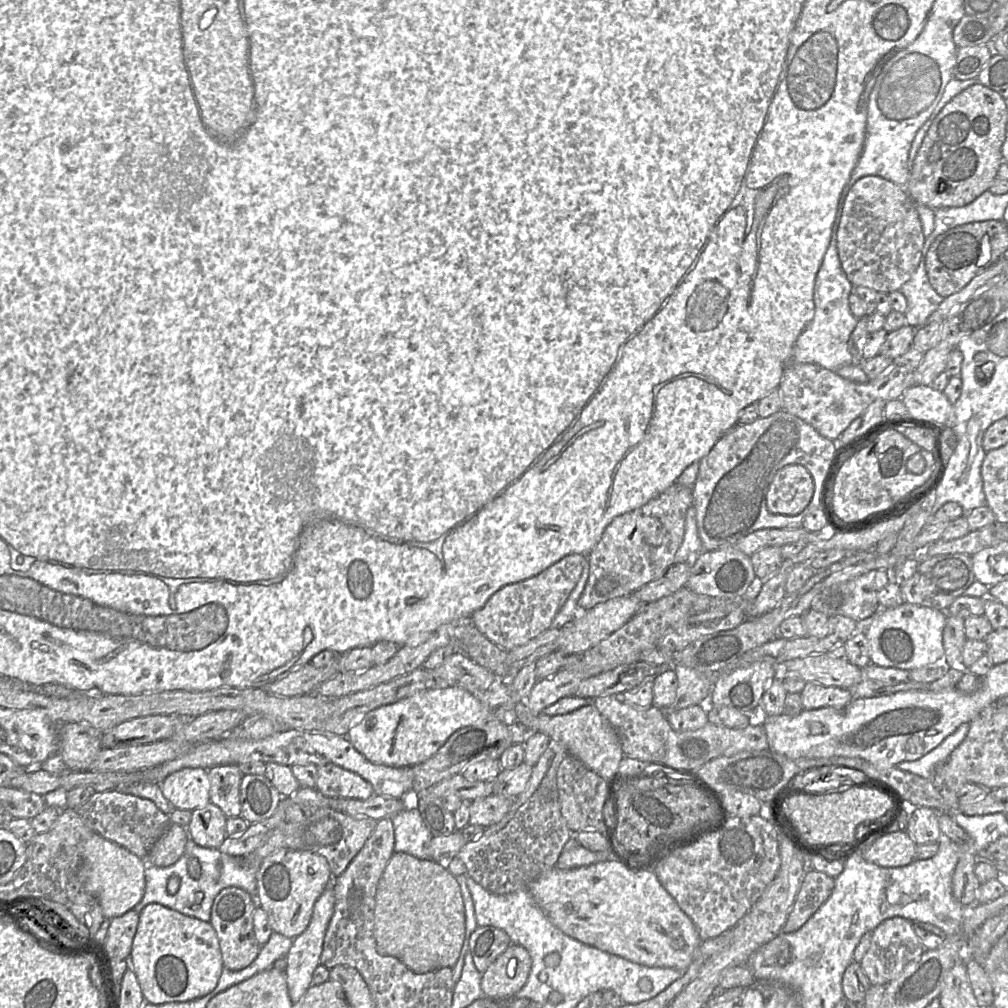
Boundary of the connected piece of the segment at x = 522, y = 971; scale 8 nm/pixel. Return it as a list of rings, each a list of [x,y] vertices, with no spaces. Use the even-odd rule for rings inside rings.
[[[511,943],[482,974],[483,996],[497,1000],[516,997],[527,982],[531,965],[528,951],[521,945]]]

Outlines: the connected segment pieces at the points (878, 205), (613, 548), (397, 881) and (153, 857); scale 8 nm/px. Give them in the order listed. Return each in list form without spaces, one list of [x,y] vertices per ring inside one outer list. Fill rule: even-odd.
[[[875,175],[861,177],[851,186],[837,232],[837,249],[853,286],[887,294],[899,290],[918,267],[924,242],[916,204],[905,188]]]
[[[673,483],[643,506],[614,518],[587,555],[589,576],[578,607],[589,610],[599,603],[632,594],[662,577],[675,564],[674,557],[683,541],[690,507],[693,507],[692,487]]]
[[[394,853],[377,886],[374,938],[382,956],[400,960],[417,974],[453,968],[466,932],[464,901],[460,885],[444,864]]]
[[[171,824],[149,852],[145,861],[157,867],[170,867],[184,854],[189,834],[187,827]]]

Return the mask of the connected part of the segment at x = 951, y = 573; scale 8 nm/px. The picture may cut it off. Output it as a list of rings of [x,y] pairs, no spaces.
[[[966,554],[938,555],[918,562],[914,575],[900,586],[904,601],[940,611],[946,611],[955,599],[976,580],[971,556]]]

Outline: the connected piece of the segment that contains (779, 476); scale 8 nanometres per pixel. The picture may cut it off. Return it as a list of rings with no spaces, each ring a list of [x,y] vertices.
[[[788,464],[774,475],[766,495],[769,512],[797,516],[810,504],[815,485],[809,471],[799,464]]]

